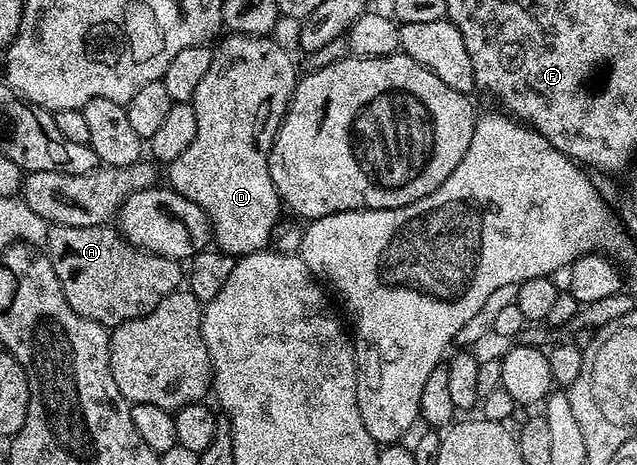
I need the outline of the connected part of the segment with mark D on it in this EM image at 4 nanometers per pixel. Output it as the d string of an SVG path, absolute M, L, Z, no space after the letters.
M226 35L212 52L212 63L192 102L196 111L196 139L180 159L169 162L170 181L175 193L192 199L206 213L212 226L212 241L221 252L245 255L265 250L278 221L280 198L270 174L270 148L294 93L295 58L266 35Z

